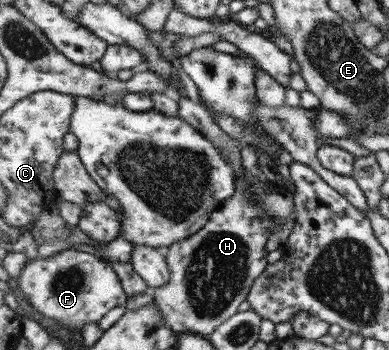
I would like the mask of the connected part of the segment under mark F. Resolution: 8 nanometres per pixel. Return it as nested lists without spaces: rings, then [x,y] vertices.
[[[68,248],[44,259],[27,261],[17,279],[18,287],[31,305],[48,319],[54,319],[71,332],[82,331],[88,323],[98,323],[110,309],[126,306],[129,299],[112,265],[92,253]]]

